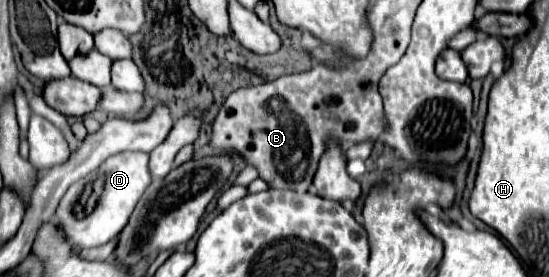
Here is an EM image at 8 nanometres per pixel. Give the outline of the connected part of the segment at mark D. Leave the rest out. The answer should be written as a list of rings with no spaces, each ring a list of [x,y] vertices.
[[[146,152],[114,154],[108,160],[104,160],[104,164],[100,164],[98,172],[84,176],[82,180],[74,182],[68,188],[68,192],[60,200],[56,218],[62,222],[72,242],[80,244],[82,248],[92,248],[92,246],[106,244],[108,240],[116,238],[118,232],[122,232],[142,192],[150,186],[152,176],[148,170],[148,160],[150,160],[150,154]]]

